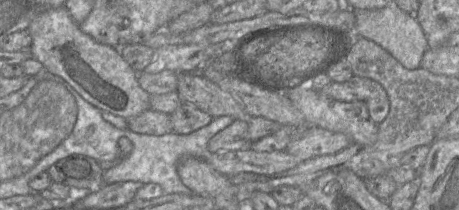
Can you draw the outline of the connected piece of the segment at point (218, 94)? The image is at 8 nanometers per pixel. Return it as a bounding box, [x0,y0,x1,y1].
[177,73,245,120]

